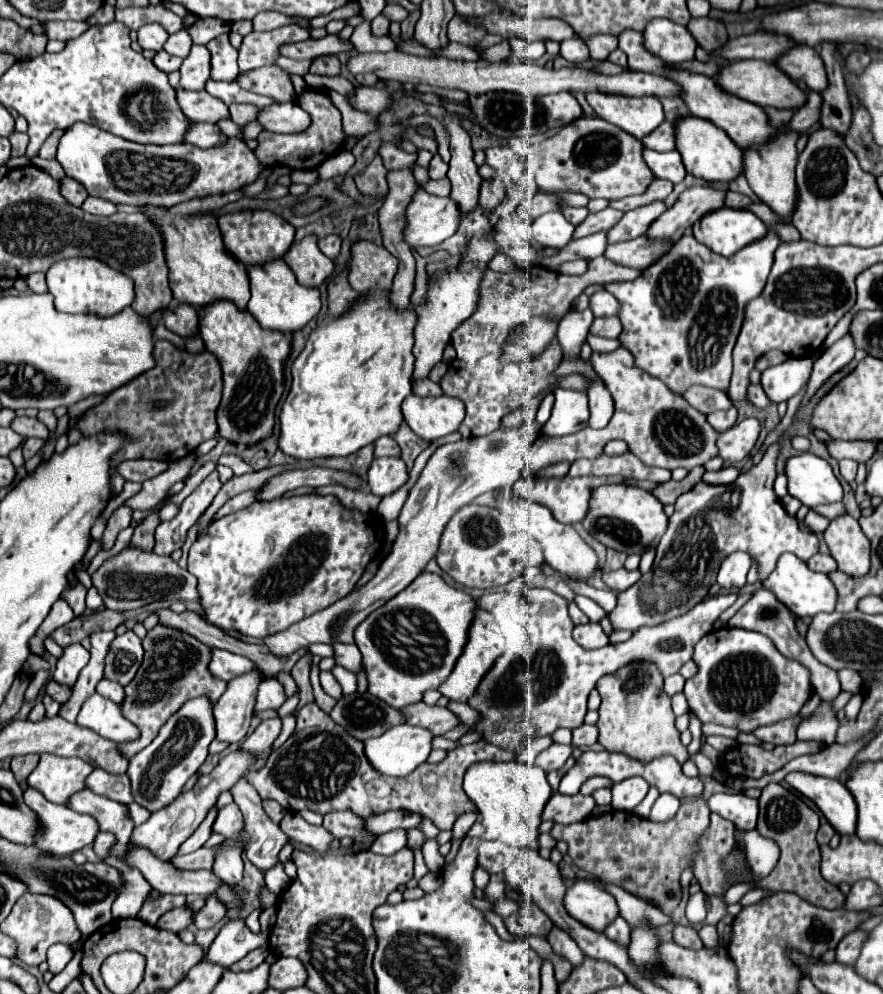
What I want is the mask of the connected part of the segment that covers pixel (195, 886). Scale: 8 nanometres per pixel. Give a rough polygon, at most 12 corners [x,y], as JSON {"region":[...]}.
{"region":[[145,848],[125,860],[163,894],[211,896],[223,884],[211,870],[179,872]]}

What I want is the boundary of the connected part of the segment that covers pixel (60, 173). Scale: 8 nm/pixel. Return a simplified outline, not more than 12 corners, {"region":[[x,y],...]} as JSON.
{"region":[[37,156],[31,164],[43,168],[58,181],[66,176],[55,159],[41,160]]}

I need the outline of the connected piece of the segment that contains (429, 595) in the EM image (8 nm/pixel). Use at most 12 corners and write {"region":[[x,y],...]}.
{"region":[[423,572],[355,630],[369,692],[439,688],[477,602]]}

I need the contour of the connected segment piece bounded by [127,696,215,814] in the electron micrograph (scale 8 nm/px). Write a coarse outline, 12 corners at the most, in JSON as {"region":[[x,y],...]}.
{"region":[[203,696],[183,704],[131,758],[133,800],[169,806],[209,754]]}

